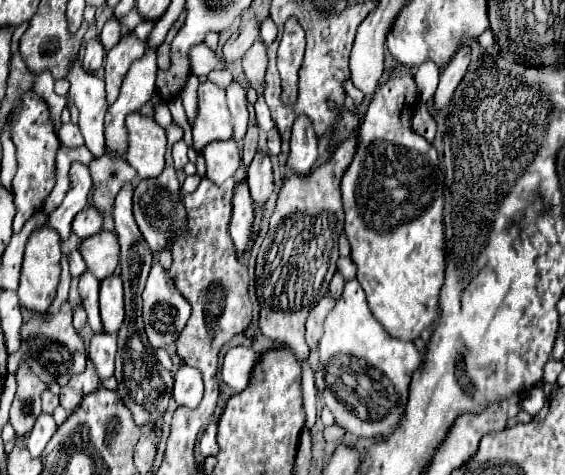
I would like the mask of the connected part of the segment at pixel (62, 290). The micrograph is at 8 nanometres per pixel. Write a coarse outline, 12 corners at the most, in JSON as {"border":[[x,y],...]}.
{"border":[[67,256],[61,258],[61,280],[57,296],[49,306],[49,312],[57,312],[59,304],[67,300],[69,268]]}

